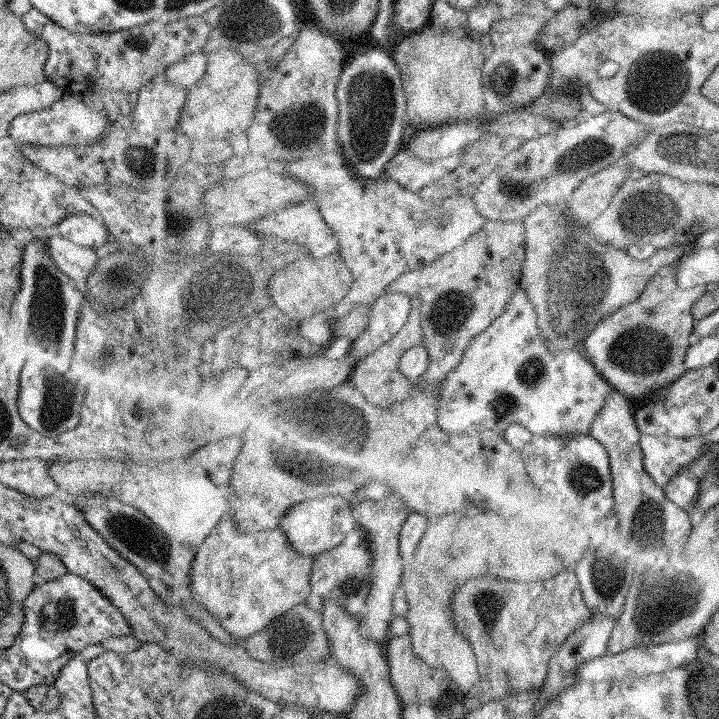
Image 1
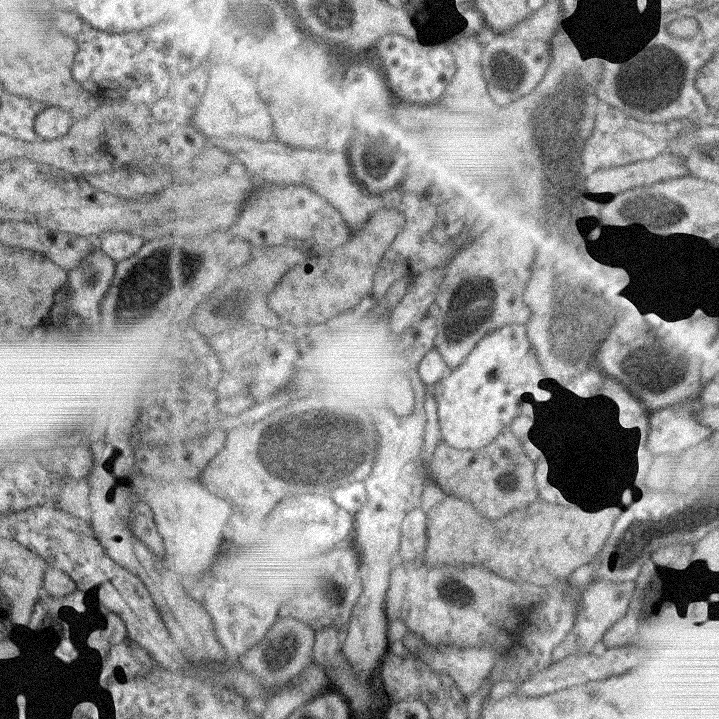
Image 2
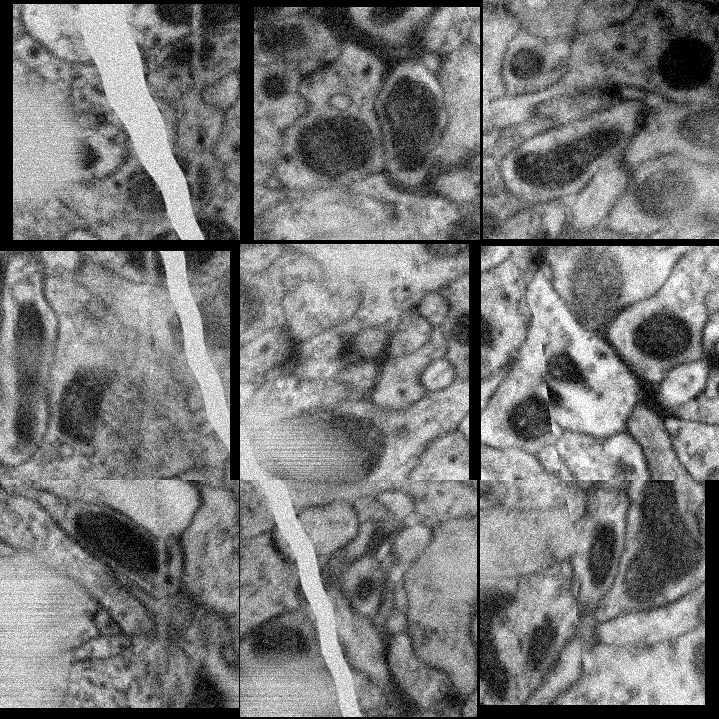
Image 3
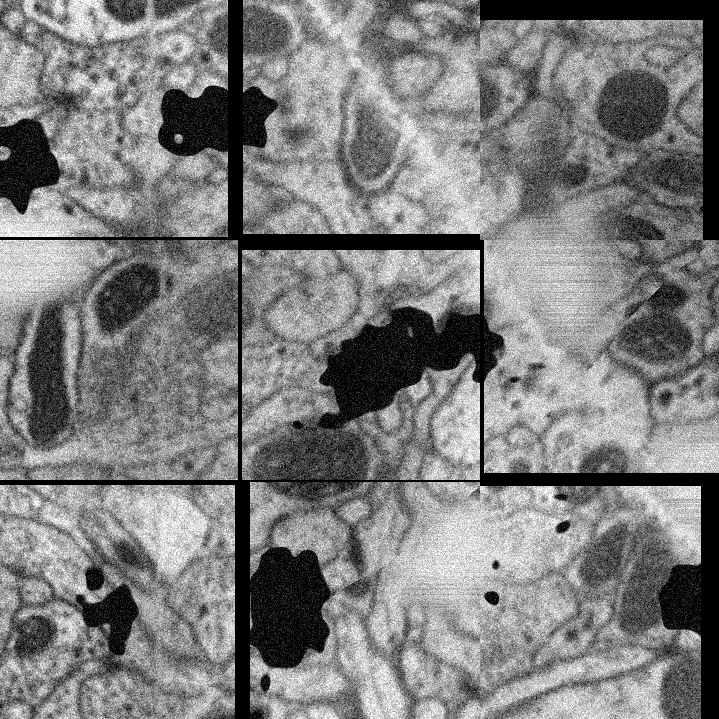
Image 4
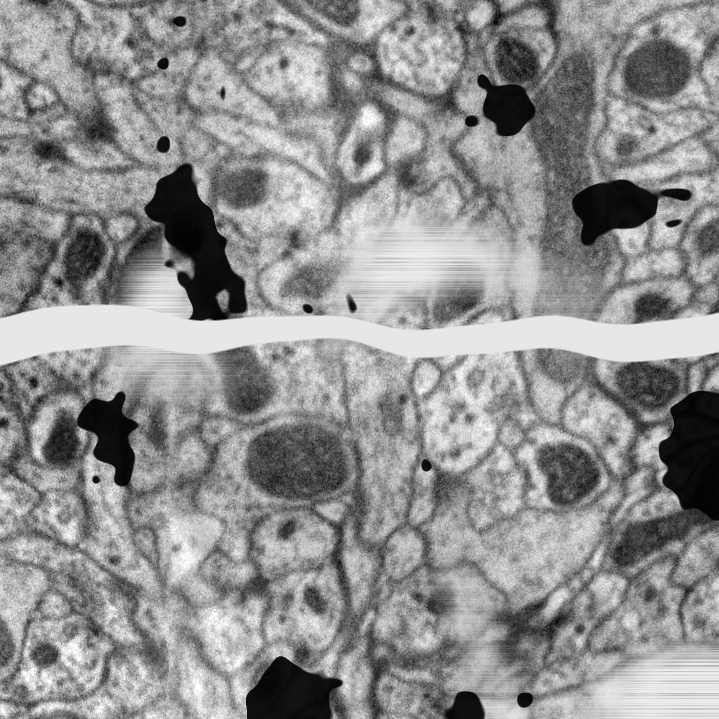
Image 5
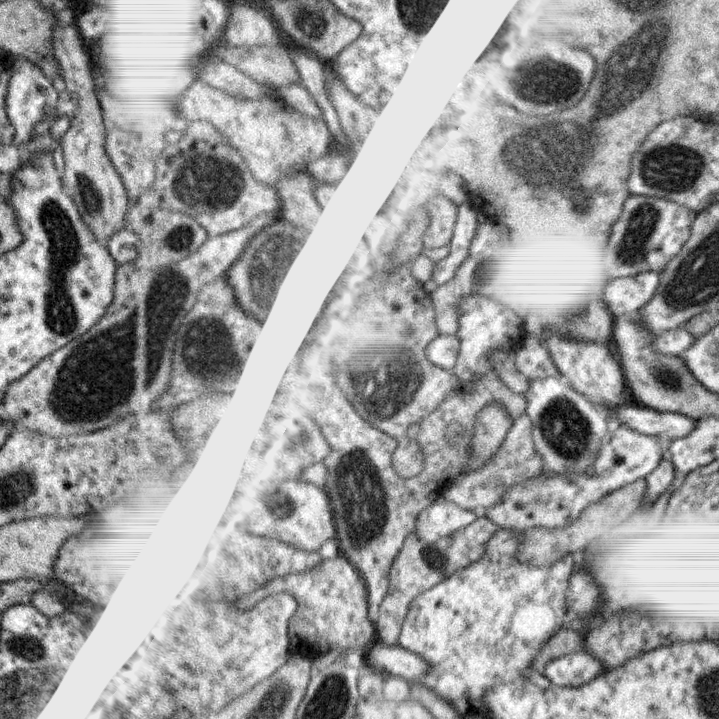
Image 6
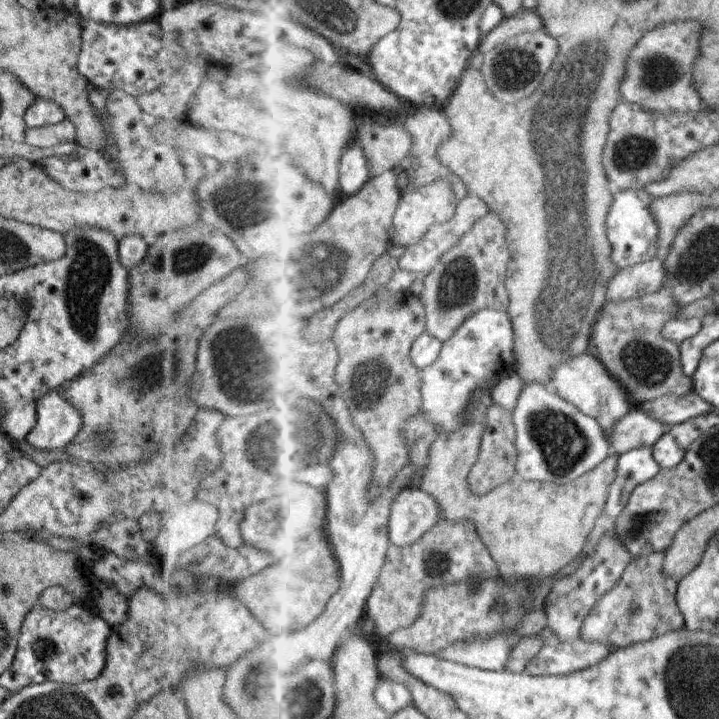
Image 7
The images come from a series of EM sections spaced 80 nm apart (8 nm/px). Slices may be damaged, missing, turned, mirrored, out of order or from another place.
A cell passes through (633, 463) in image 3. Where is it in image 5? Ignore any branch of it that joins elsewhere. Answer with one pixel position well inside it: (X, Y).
(565, 474)

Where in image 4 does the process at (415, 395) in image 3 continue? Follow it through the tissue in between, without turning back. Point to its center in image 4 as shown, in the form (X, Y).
(378, 540)

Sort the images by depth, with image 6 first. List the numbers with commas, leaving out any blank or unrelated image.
6, 7, 5, 2, 4, 1, 3

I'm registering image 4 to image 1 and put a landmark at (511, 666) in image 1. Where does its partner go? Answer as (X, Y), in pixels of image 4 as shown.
(499, 667)

